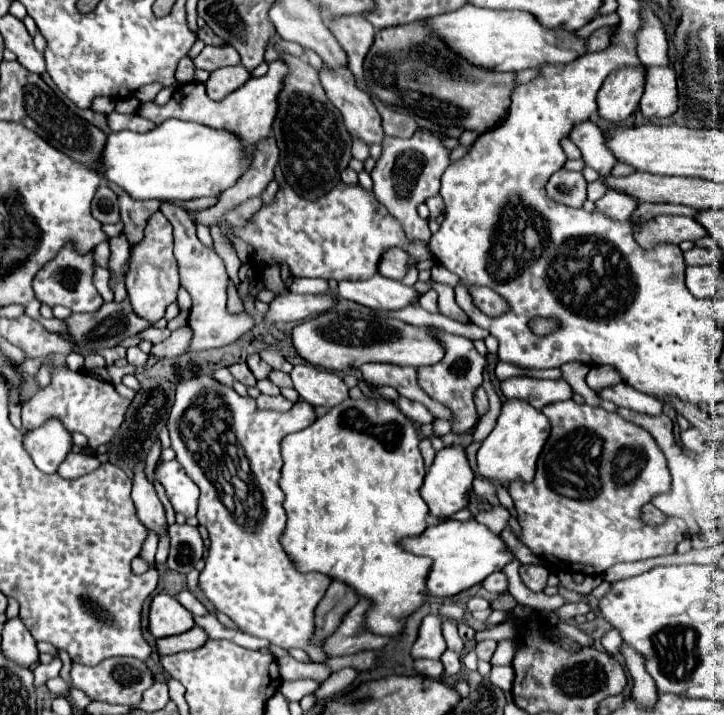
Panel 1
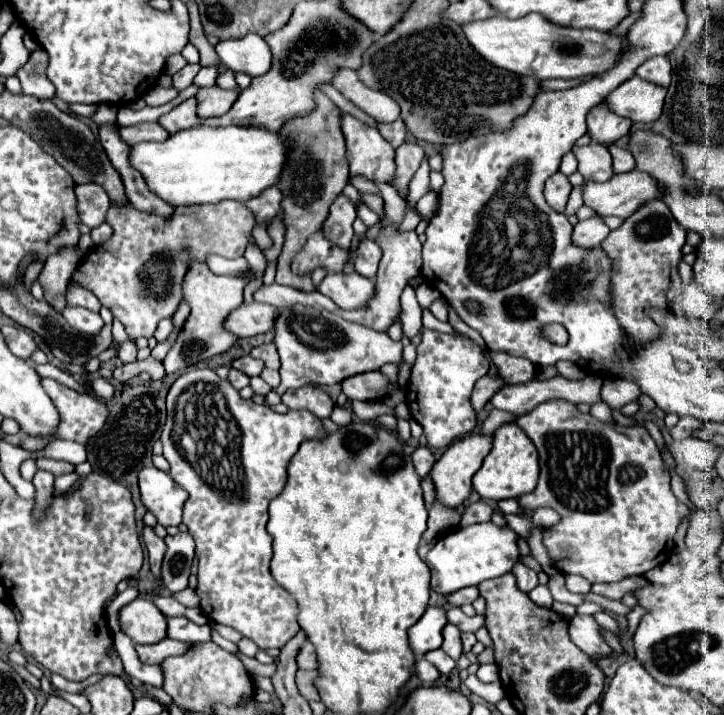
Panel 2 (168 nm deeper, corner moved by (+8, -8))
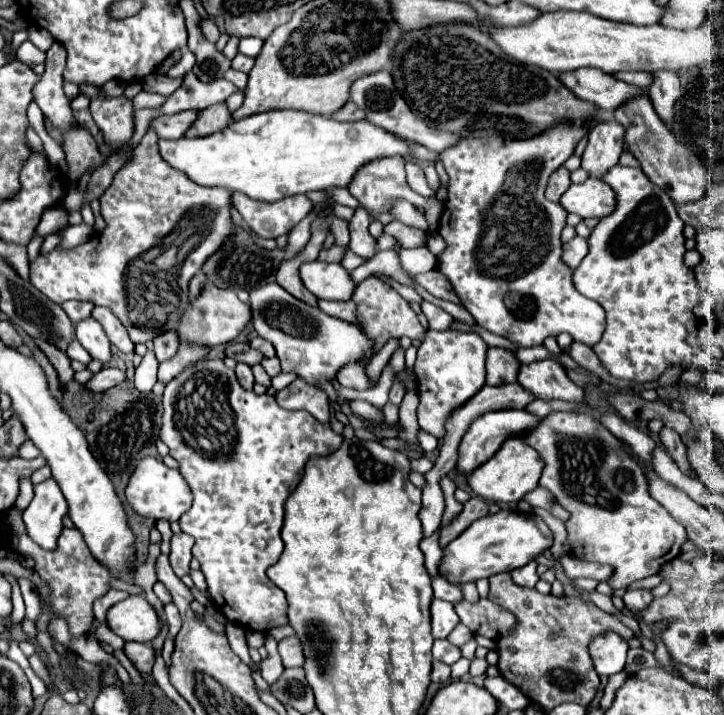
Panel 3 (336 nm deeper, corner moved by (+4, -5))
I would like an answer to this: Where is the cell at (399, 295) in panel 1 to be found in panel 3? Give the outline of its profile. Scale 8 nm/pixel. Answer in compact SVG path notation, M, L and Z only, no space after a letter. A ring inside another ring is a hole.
M309 261L301 265L299 275L305 287L319 299L349 301L355 289L355 283L351 281L349 273L339 263Z

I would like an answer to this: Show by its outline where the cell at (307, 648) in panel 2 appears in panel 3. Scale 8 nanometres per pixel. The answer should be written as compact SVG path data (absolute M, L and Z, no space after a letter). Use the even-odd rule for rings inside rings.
M293 635L279 641L279 655L283 659L283 667L301 667L303 665L301 643Z

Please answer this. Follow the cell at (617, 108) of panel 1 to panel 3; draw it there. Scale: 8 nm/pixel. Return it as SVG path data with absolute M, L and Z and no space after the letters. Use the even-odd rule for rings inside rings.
M617 121L597 123L589 133L587 149L581 157L581 167L589 173L589 177L603 179L603 175L619 163L619 155L623 151L625 129Z

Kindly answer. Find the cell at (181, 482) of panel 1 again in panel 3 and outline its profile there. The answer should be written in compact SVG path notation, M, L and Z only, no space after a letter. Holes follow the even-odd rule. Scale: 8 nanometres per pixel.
M145 457L137 463L133 477L129 477L125 497L137 515L149 517L155 521L157 519L177 521L185 513L185 509L189 509L191 505L191 489L181 477L181 473L177 469L169 469L163 461L157 461L153 457Z

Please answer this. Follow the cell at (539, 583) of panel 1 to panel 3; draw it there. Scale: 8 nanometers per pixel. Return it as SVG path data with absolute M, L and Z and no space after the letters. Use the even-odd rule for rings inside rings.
M531 561L531 563L527 563L525 567L513 569L513 571L511 571L511 579L513 579L517 585L523 585L523 587L535 587L535 583L539 581L537 563Z

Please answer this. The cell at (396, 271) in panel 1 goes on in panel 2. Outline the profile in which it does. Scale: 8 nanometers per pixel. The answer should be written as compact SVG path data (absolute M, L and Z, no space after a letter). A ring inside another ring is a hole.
M361 240L359 248L355 250L355 260L353 260L355 272L365 278L373 278L377 276L379 260L381 260L381 248L373 240Z

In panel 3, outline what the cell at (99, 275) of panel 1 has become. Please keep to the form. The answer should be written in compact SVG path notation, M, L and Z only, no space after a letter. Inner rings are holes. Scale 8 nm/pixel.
M65 301L61 307L69 315L73 325L77 325L77 321L83 321L85 317L89 317L93 311L93 305L89 301Z

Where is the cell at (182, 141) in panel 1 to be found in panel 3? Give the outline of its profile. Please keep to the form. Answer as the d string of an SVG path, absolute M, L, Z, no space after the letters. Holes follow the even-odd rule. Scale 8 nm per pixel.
M293 109L265 111L229 123L223 131L197 139L159 141L161 157L205 187L241 191L253 199L279 201L289 195L329 187L349 187L359 167L383 157L413 157L411 147L393 133L369 123L341 123L325 115Z

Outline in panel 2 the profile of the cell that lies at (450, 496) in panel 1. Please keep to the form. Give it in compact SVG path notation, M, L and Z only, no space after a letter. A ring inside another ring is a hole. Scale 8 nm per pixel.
M467 434L465 438L453 442L453 446L447 448L447 452L435 462L435 466L431 468L431 482L435 486L435 502L443 504L447 508L457 508L461 506L467 496L471 494L471 476L477 472L477 468L481 468L483 458L487 456L487 452L491 450L491 438L483 436L483 434Z

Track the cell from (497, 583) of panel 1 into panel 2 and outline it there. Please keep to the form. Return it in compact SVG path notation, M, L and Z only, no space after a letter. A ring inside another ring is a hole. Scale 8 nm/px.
M471 586L471 588L457 590L457 592L449 594L447 600L449 600L449 604L453 604L453 606L463 606L463 604L471 604L477 596L479 596L479 588L477 588L477 586Z

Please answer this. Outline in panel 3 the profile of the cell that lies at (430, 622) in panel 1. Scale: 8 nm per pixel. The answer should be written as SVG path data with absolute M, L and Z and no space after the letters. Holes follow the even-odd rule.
M433 599L433 603L431 603L431 623L433 623L433 637L445 639L459 623L459 617L453 609L453 603Z

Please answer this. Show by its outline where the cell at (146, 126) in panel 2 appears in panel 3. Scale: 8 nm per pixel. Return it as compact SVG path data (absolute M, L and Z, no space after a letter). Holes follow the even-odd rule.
M181 111L177 115L161 115L153 119L153 129L161 139L181 139L199 111Z

